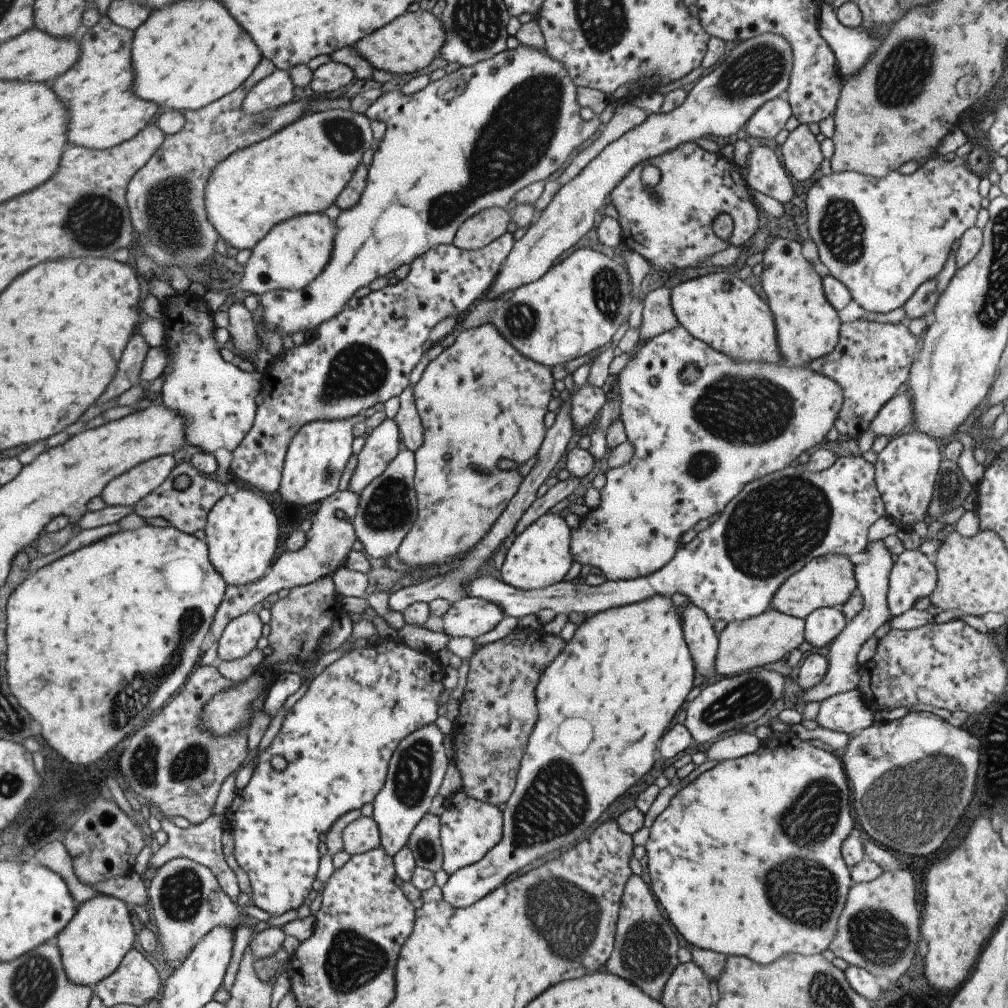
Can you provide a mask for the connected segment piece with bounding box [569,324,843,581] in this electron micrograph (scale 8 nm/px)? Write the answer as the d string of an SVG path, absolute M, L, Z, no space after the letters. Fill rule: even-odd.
M677 325L671 330L667 330L646 340L643 346L640 346L633 354L629 361L623 366L616 375L618 382L619 395L619 416L625 431L626 441L631 444L633 453L631 460L627 464L608 470L605 475L605 484L598 490L599 505L595 509L589 509L580 519L579 528L571 530L571 540L569 550L571 552L572 562L578 562L580 565L587 564L591 568L599 568L600 574L605 580L629 580L637 577L649 576L652 572L665 566L673 554L677 551L678 541L684 532L695 526L702 518L709 518L713 514L719 514L731 500L748 482L757 480L762 476L779 471L791 462L796 461L797 456L811 446L821 444L827 431L833 427L837 413L843 402L841 389L831 378L813 372L808 366L787 367L783 364L761 364L761 362L747 362L739 359L732 359L725 354L715 352L701 340L693 338L681 325ZM685 366L695 366L699 376L695 382L685 384L679 376Z

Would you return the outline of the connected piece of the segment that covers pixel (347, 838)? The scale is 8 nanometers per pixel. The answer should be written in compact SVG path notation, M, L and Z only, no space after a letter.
M372 817L356 818L342 832L342 850L358 855L379 846L379 833Z

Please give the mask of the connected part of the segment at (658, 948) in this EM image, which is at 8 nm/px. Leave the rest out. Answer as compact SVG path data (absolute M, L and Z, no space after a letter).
M631 873L627 879L619 903L614 943L605 968L609 974L631 982L647 996L659 1000L667 978L678 965L675 953L679 948L673 928L663 918L657 901L653 900L650 888L639 877Z

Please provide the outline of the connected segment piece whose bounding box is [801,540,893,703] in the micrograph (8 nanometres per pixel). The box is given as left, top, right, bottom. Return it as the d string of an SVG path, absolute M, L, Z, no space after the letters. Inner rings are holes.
M875 540L875 542L867 541L864 551L867 560L855 565L853 568L856 589L859 590L859 594L863 600L862 609L855 617L846 622L839 636L831 642L826 656L827 670L817 686L802 692L801 698L803 698L804 702L820 703L822 700L834 694L857 689L860 676L858 673L859 665L857 661L855 661L855 656L857 656L857 652L859 652L859 648L861 648L863 642L890 617L886 602L886 592L888 589L889 571L893 566L891 554L889 550L885 548L883 540Z

